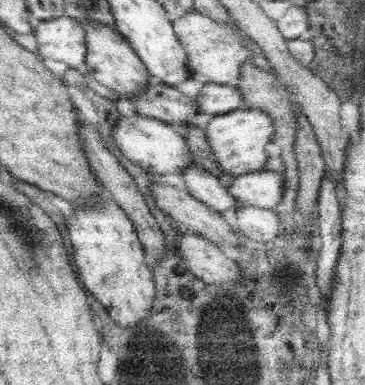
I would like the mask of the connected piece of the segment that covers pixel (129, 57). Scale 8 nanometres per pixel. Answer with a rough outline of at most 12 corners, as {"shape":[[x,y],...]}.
{"shape":[[88,17],[86,74],[119,99],[148,72],[123,36]]}

